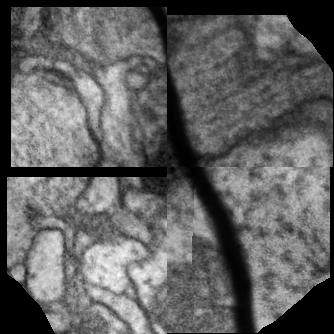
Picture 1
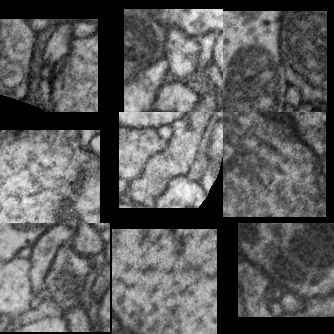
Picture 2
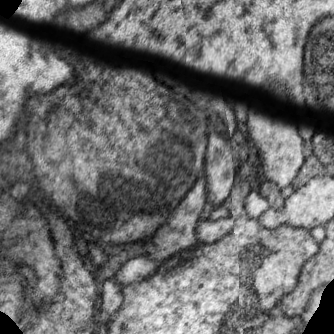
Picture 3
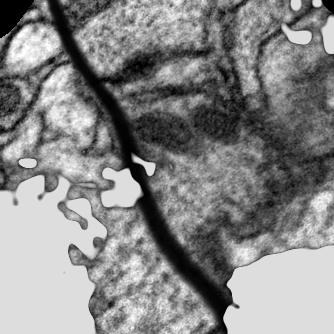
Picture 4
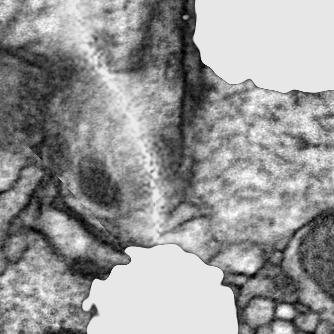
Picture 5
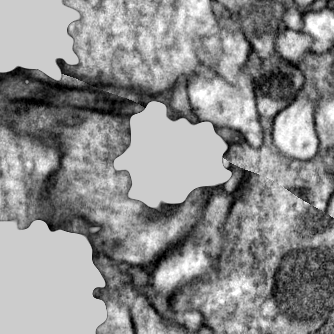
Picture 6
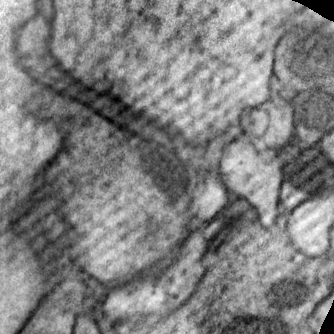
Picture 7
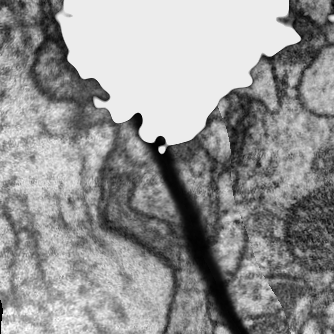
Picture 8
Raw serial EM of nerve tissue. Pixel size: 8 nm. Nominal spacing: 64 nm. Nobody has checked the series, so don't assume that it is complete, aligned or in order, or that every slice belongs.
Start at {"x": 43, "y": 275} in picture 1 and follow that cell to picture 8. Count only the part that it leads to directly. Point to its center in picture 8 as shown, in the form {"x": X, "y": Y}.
{"x": 322, "y": 89}

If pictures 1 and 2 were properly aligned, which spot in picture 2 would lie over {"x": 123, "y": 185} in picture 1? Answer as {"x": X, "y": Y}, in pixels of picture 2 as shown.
{"x": 163, "y": 79}

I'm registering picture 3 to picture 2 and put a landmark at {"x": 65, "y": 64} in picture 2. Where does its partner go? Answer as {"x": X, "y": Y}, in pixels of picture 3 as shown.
{"x": 122, "y": 308}

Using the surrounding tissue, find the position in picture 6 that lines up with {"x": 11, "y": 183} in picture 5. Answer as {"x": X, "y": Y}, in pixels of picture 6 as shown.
{"x": 123, "y": 311}

